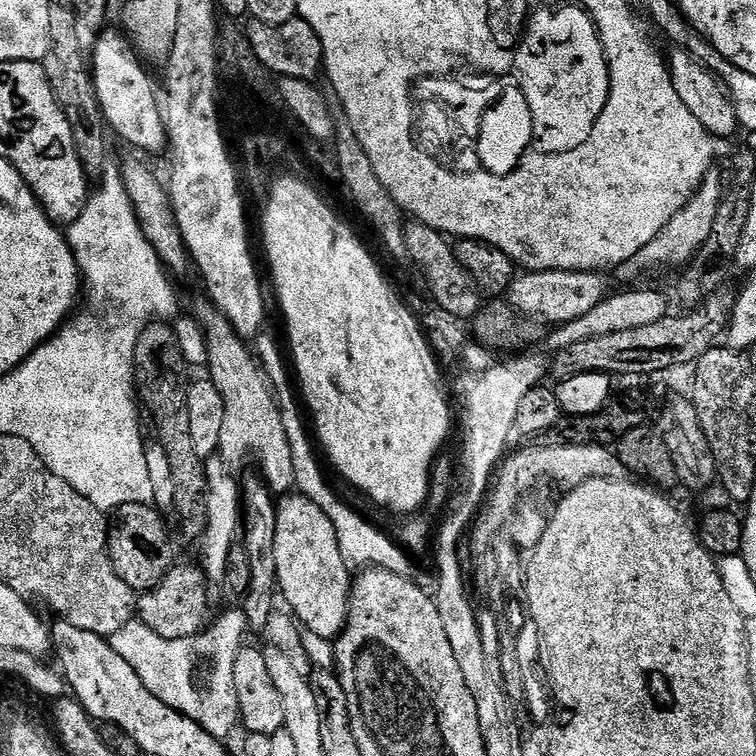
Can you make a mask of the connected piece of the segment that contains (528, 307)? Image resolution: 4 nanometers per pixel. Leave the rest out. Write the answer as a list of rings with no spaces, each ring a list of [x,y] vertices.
[[[525,271],[509,283],[506,289],[506,303],[525,320],[534,320],[544,326],[570,323],[589,313],[606,296],[604,279],[605,277],[598,272]]]

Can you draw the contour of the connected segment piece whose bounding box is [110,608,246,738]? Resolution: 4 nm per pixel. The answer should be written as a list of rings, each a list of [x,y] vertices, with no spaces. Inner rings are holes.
[[[234,608],[214,620],[206,634],[200,634],[193,640],[170,641],[148,629],[139,619],[132,618],[112,635],[110,643],[113,650],[133,667],[146,691],[164,702],[166,707],[193,719],[212,736],[226,738],[238,727],[242,716],[238,680],[233,668],[236,654],[242,647],[240,639],[246,635],[246,623],[243,613]],[[196,656],[205,656],[212,663],[208,672],[208,688],[196,685]]]

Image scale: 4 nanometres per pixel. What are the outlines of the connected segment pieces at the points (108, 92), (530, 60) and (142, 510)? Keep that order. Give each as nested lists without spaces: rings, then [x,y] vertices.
[[[101,31],[98,39],[91,45],[92,88],[96,91],[96,104],[100,107],[105,122],[130,147],[137,148],[140,152],[163,153],[168,138],[164,133],[162,108],[158,103],[157,93],[156,96],[152,93],[152,84],[148,81],[147,74],[140,69],[141,61],[130,51],[129,41],[119,31],[108,31]]]
[[[568,2],[565,8],[555,7],[537,7],[535,11],[528,16],[526,27],[514,49],[511,71],[516,72],[515,87],[520,88],[526,98],[526,106],[529,107],[529,118],[532,123],[532,141],[531,151],[538,152],[542,156],[565,156],[567,152],[572,152],[578,146],[582,146],[588,138],[596,124],[596,119],[600,116],[600,111],[604,109],[605,102],[608,101],[608,62],[605,59],[605,50],[600,44],[600,35],[596,32],[596,24],[591,17],[582,8],[577,8],[573,3]]]
[[[127,504],[126,506],[122,506],[121,508],[115,509],[115,511],[111,513],[112,520],[110,516],[110,519],[107,521],[106,524],[106,551],[108,554],[108,562],[112,565],[112,572],[118,579],[120,579],[120,581],[124,585],[128,587],[128,589],[130,589],[133,593],[136,594],[143,594],[156,587],[158,583],[163,580],[164,573],[170,564],[170,561],[168,561],[167,558],[164,557],[162,553],[160,553],[160,543],[162,543],[164,540],[165,525],[163,523],[161,523],[162,525],[159,524],[158,518],[153,512],[154,510],[155,509],[153,507],[150,507],[147,504]]]

